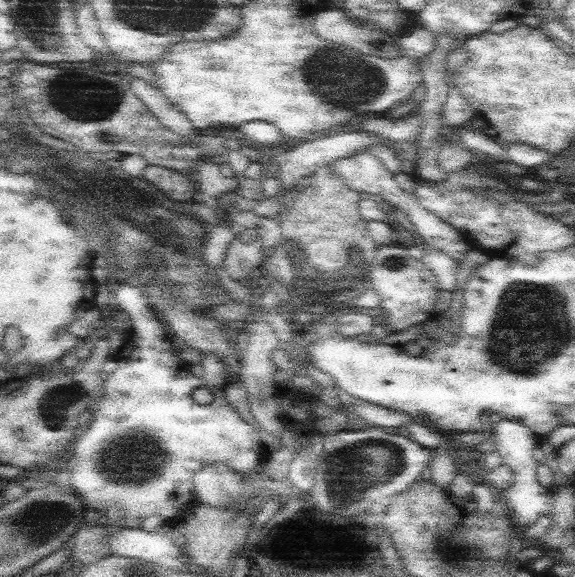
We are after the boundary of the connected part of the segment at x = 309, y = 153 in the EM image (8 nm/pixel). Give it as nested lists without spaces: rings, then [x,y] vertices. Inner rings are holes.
[[[359,127],[351,129],[349,133],[337,133],[337,135],[319,137],[319,139],[315,139],[315,141],[301,143],[301,145],[293,147],[291,151],[277,155],[277,157],[275,157],[275,163],[279,165],[279,173],[277,173],[275,177],[281,179],[283,191],[287,191],[287,189],[291,189],[299,179],[303,179],[303,177],[307,177],[307,175],[313,175],[319,167],[323,167],[323,165],[327,165],[327,163],[333,163],[333,161],[339,161],[339,159],[353,157],[353,155],[363,153],[363,151],[367,151],[367,149],[371,149],[371,147],[387,147],[387,149],[391,149],[391,151],[399,157],[403,151],[397,151],[397,149],[393,147],[393,143],[395,143],[395,141],[391,141],[389,137],[383,137],[383,135],[375,133],[375,131],[365,131],[365,129],[359,129]]]

